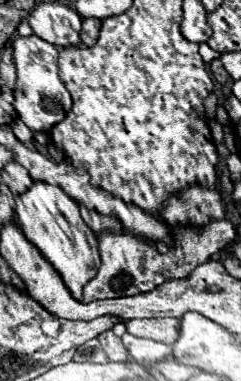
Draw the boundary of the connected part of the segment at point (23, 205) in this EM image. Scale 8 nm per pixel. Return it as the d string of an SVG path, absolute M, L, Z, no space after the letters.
M34 182L28 192L16 196L16 220L24 236L58 270L72 296L80 300L84 284L92 280L92 276L96 274L100 256L98 256L96 234L84 224L78 212L78 204L60 186Z

